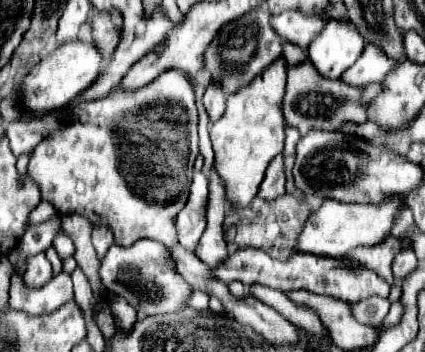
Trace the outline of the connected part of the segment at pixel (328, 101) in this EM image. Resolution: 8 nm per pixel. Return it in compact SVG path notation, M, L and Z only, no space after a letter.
M302 60L296 66L288 66L282 114L286 124L294 128L304 128L304 130L308 130L308 124L312 120L318 120L318 128L324 128L324 124L338 126L340 122L362 124L366 122L366 108L360 106L360 96L362 96L360 88L352 88L342 80L322 80L322 76L318 76L310 60Z

